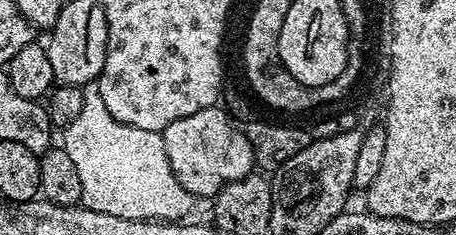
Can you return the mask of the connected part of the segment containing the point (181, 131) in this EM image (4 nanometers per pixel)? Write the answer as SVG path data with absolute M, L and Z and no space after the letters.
M221 106L200 109L200 113L180 117L180 121L172 121L172 125L165 127L160 134L164 141L164 153L168 153L168 165L172 165L176 181L180 181L180 185L184 185L184 189L195 197L217 196L220 189L240 181L255 170L248 137Z

